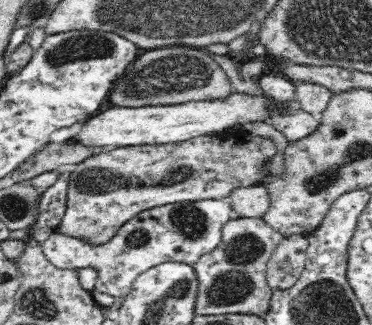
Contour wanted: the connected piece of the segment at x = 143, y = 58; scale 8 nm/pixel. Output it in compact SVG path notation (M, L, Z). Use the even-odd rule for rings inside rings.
M173 46L142 51L136 61L128 65L126 73L114 83L108 93L108 101L118 107L137 108L181 104L190 100L224 99L233 91L228 75L211 54L203 53L198 48Z

